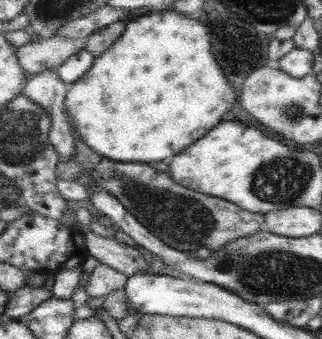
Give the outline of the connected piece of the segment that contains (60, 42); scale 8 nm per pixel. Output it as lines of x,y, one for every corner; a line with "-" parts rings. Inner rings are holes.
58,34
38,42
29,42
16,49
18,62
30,75
57,70
66,59
84,49
85,38
66,38

